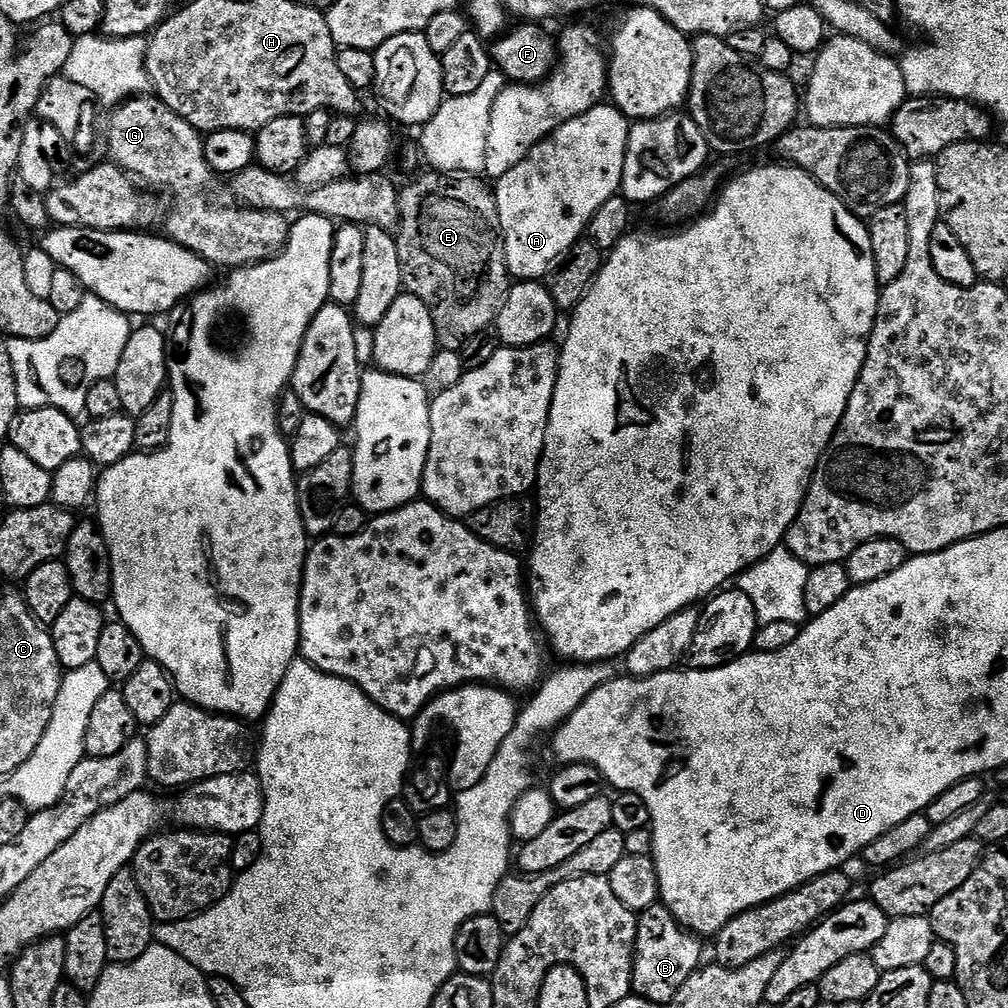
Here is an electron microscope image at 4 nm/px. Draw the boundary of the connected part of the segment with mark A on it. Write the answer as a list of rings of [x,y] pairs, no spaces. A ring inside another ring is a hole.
[[[601,102],[586,114],[575,116],[561,124],[551,136],[547,136],[532,149],[532,153],[514,170],[495,181],[496,205],[504,231],[504,245],[509,273],[517,281],[543,281],[551,277],[564,257],[581,243],[583,234],[591,225],[594,214],[612,196],[621,191],[626,169],[630,164],[630,121],[619,108]]]

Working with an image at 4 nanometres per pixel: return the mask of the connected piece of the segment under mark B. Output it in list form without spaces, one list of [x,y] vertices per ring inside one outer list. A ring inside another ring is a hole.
[[[657,906],[639,913],[640,937],[636,947],[636,974],[632,987],[639,995],[653,1000],[657,1006],[668,1004],[687,989],[692,977],[701,971],[705,941],[695,932],[683,928],[672,917],[669,908]],[[680,992],[680,993],[679,993]]]

